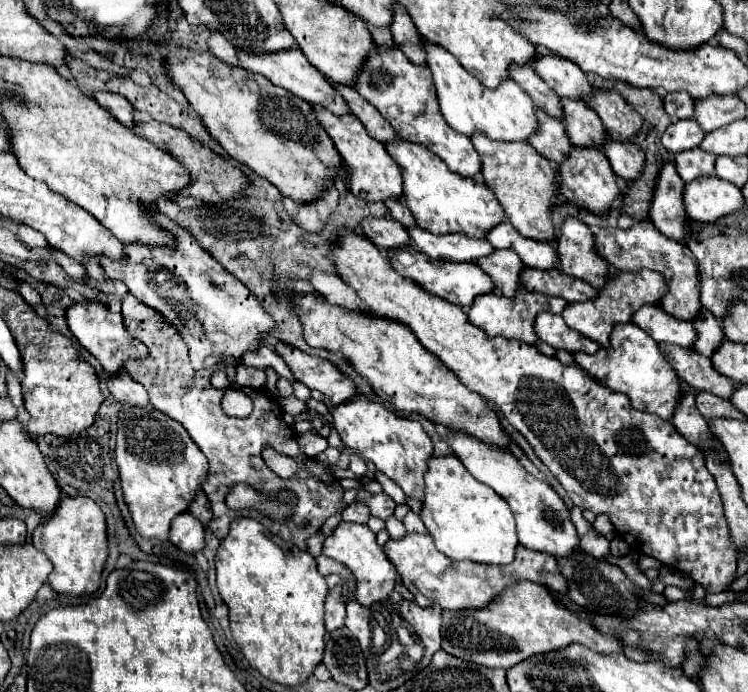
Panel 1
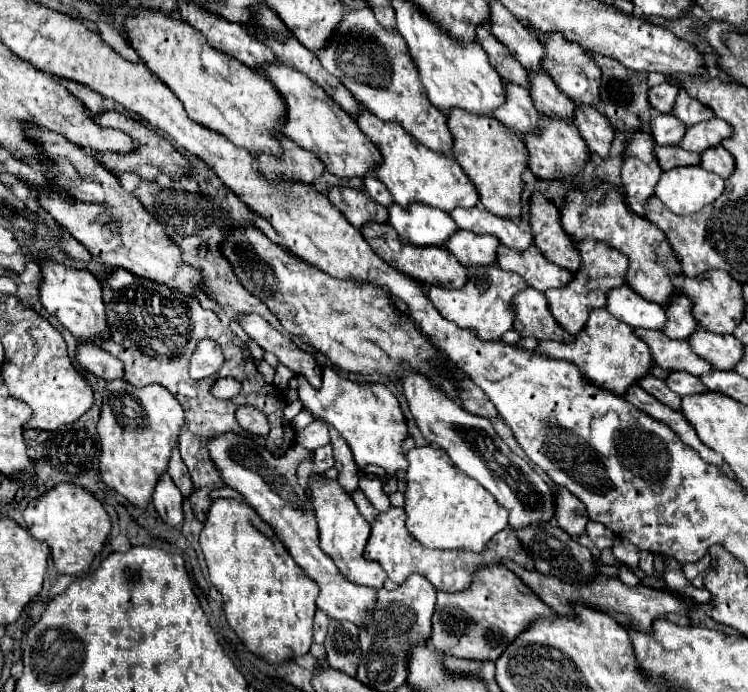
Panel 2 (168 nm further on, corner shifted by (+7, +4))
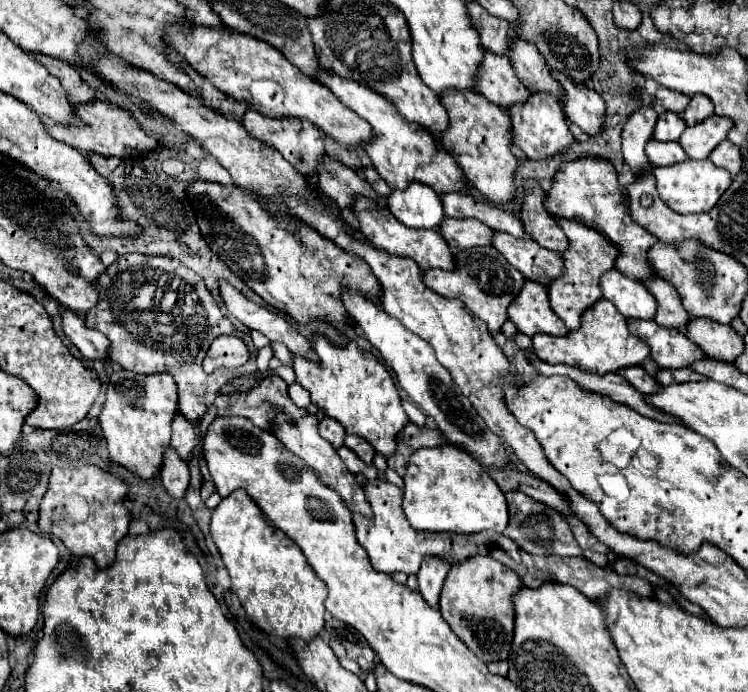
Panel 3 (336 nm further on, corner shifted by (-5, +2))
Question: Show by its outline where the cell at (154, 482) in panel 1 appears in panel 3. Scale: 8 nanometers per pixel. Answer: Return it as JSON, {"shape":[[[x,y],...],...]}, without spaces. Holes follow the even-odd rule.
{"shape":[[[116,369],[110,375],[106,401],[98,415],[110,459],[122,463],[144,479],[160,471],[164,445],[170,443],[170,425],[178,411],[178,389],[168,373],[140,375],[126,369]]]}

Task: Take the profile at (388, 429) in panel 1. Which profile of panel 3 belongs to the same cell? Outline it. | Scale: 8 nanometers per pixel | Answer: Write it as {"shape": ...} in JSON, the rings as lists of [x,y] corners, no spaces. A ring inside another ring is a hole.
{"shape":[[[314,333],[312,347],[318,353],[316,361],[302,359],[294,355],[292,369],[296,373],[296,383],[300,383],[308,393],[314,405],[318,405],[324,415],[340,421],[346,433],[356,433],[372,443],[376,453],[384,457],[396,451],[396,433],[402,431],[408,421],[396,385],[386,371],[386,367],[368,351],[360,349],[354,341],[346,347],[330,343],[324,335]]]}

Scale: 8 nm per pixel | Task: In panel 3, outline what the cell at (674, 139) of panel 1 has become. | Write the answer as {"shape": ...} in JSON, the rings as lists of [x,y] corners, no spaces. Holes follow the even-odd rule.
{"shape":[[[664,111],[656,121],[656,133],[652,137],[656,141],[678,141],[684,129],[686,129],[686,123],[678,113]]]}

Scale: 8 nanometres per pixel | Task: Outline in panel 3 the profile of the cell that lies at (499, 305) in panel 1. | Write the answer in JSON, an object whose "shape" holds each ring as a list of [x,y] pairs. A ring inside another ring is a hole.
{"shape":[[[488,245],[488,249],[464,249],[464,253],[454,251],[454,269],[428,269],[424,271],[424,283],[436,291],[442,293],[448,299],[460,299],[470,313],[474,313],[478,319],[482,319],[492,333],[500,331],[502,323],[508,319],[508,305],[512,299],[520,293],[524,285],[524,275],[504,261],[504,257]]]}

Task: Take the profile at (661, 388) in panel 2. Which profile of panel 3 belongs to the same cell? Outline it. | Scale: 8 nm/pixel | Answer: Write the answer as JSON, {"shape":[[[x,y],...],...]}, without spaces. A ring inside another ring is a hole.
{"shape":[[[624,367],[624,369],[618,369],[618,375],[624,377],[628,383],[632,383],[634,389],[638,389],[644,395],[656,393],[660,387],[658,381],[654,377],[650,377],[642,367]]]}

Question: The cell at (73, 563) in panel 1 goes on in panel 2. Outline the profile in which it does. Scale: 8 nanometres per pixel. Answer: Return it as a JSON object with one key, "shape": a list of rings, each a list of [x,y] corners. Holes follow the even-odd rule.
{"shape":[[[60,483],[30,501],[24,509],[24,521],[34,539],[48,543],[54,567],[64,575],[86,575],[110,533],[110,517],[100,501],[72,483]]]}

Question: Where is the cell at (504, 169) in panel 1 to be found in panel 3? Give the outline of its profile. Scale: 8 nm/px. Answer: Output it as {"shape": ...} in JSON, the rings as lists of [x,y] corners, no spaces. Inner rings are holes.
{"shape":[[[446,93],[440,97],[448,111],[448,127],[440,133],[444,149],[452,153],[468,183],[474,185],[490,203],[506,203],[514,199],[516,157],[510,151],[510,117],[498,105],[492,105],[480,93]]]}

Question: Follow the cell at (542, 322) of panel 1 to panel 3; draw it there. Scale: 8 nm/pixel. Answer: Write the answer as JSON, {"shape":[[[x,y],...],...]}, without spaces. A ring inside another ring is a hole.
{"shape":[[[534,281],[524,283],[524,289],[516,295],[516,301],[512,301],[512,305],[508,307],[508,317],[516,323],[518,331],[526,333],[528,337],[536,333],[548,335],[568,333],[566,325],[550,309],[546,285]]]}

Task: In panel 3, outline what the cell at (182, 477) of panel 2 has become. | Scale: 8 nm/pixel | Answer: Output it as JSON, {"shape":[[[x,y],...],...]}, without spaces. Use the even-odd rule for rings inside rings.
{"shape":[[[176,413],[176,421],[172,421],[172,441],[170,445],[184,457],[186,461],[190,459],[192,447],[194,447],[194,427],[184,419],[180,413]]]}

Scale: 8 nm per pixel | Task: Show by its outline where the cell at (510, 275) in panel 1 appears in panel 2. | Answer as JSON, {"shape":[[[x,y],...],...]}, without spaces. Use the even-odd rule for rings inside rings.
{"shape":[[[458,231],[448,239],[446,249],[464,267],[486,267],[496,265],[496,251],[500,241],[494,235],[476,235],[472,231]]]}

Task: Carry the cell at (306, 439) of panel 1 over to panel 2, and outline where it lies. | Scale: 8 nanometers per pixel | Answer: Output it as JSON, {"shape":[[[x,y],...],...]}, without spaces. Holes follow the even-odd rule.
{"shape":[[[312,421],[308,427],[304,429],[298,429],[296,431],[296,443],[304,445],[306,449],[314,451],[322,445],[328,445],[330,443],[330,437],[328,437],[328,427],[326,423],[322,421]]]}

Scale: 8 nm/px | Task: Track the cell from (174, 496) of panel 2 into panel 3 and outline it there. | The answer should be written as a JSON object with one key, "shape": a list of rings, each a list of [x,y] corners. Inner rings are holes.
{"shape":[[[170,445],[168,449],[164,449],[164,465],[160,469],[160,479],[168,491],[168,495],[182,499],[186,489],[188,489],[188,481],[190,481],[190,471],[188,471],[188,463],[176,453],[176,449],[172,451]]]}

